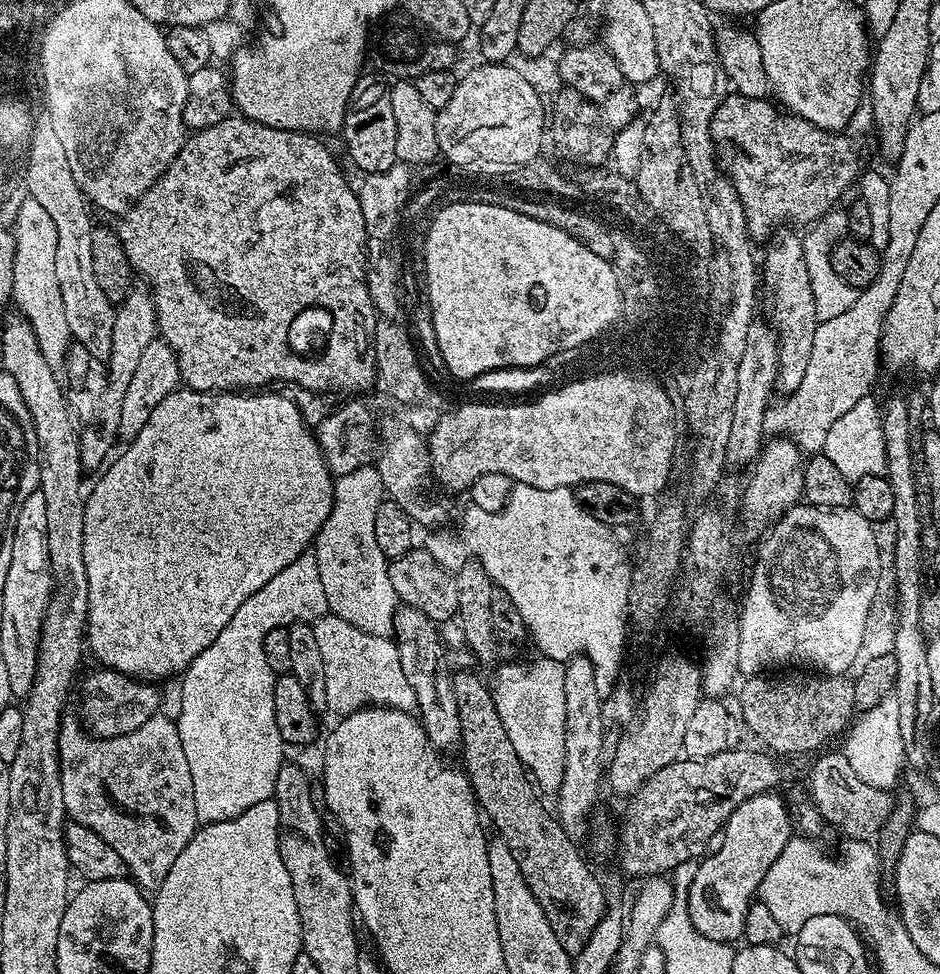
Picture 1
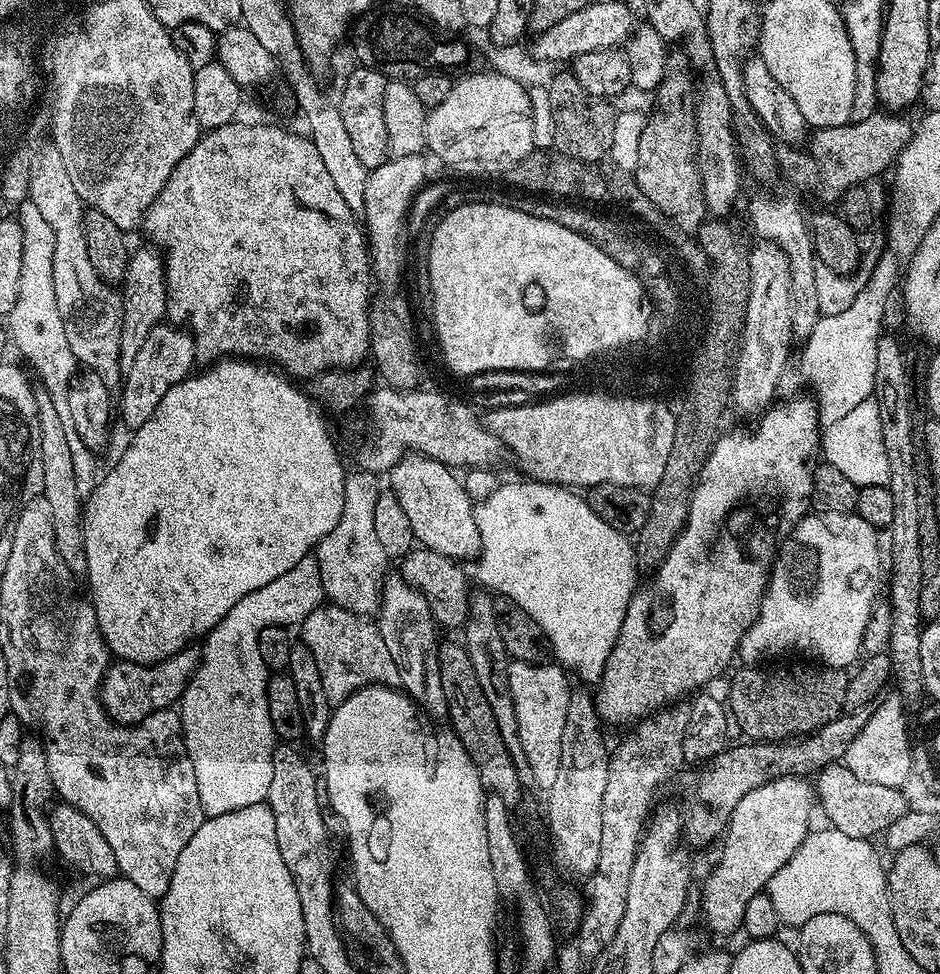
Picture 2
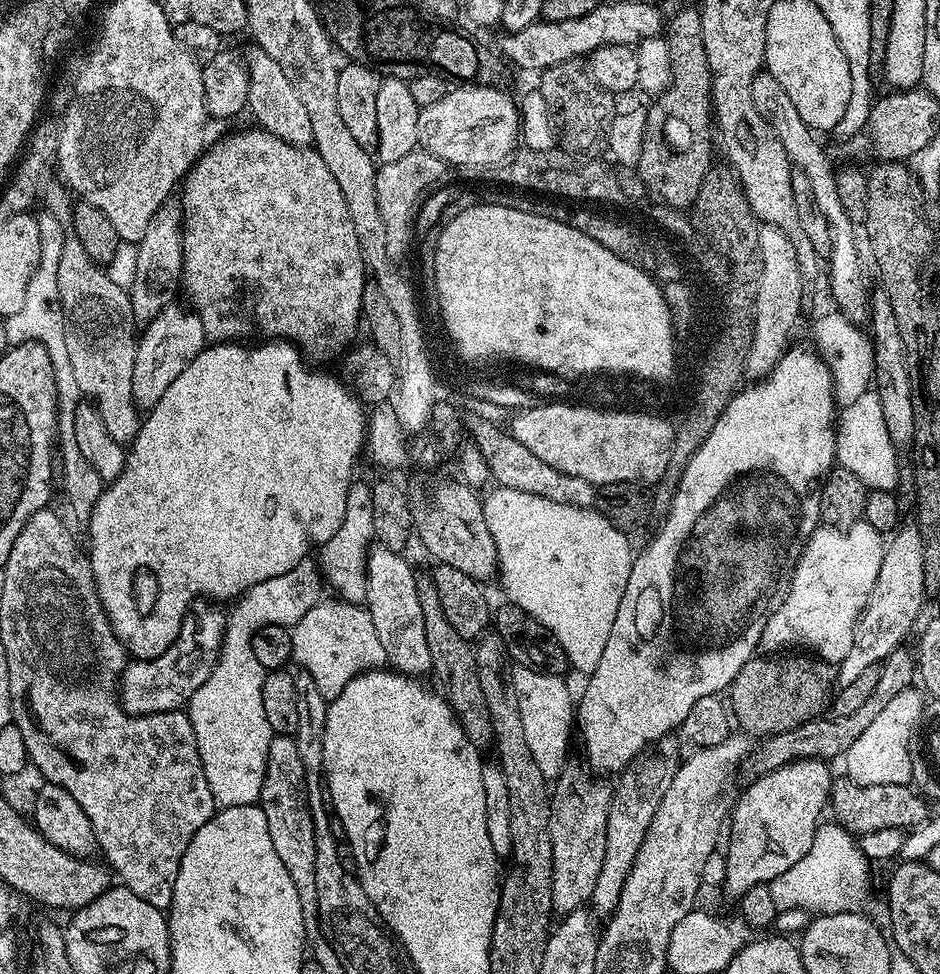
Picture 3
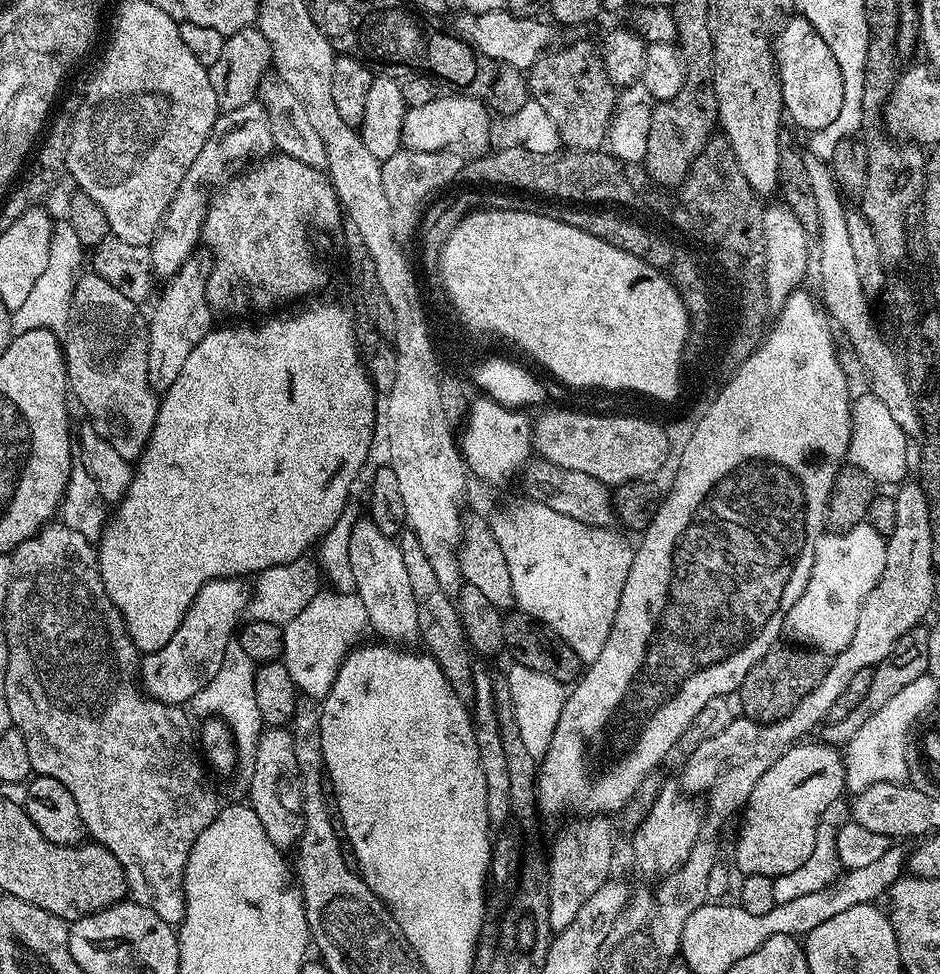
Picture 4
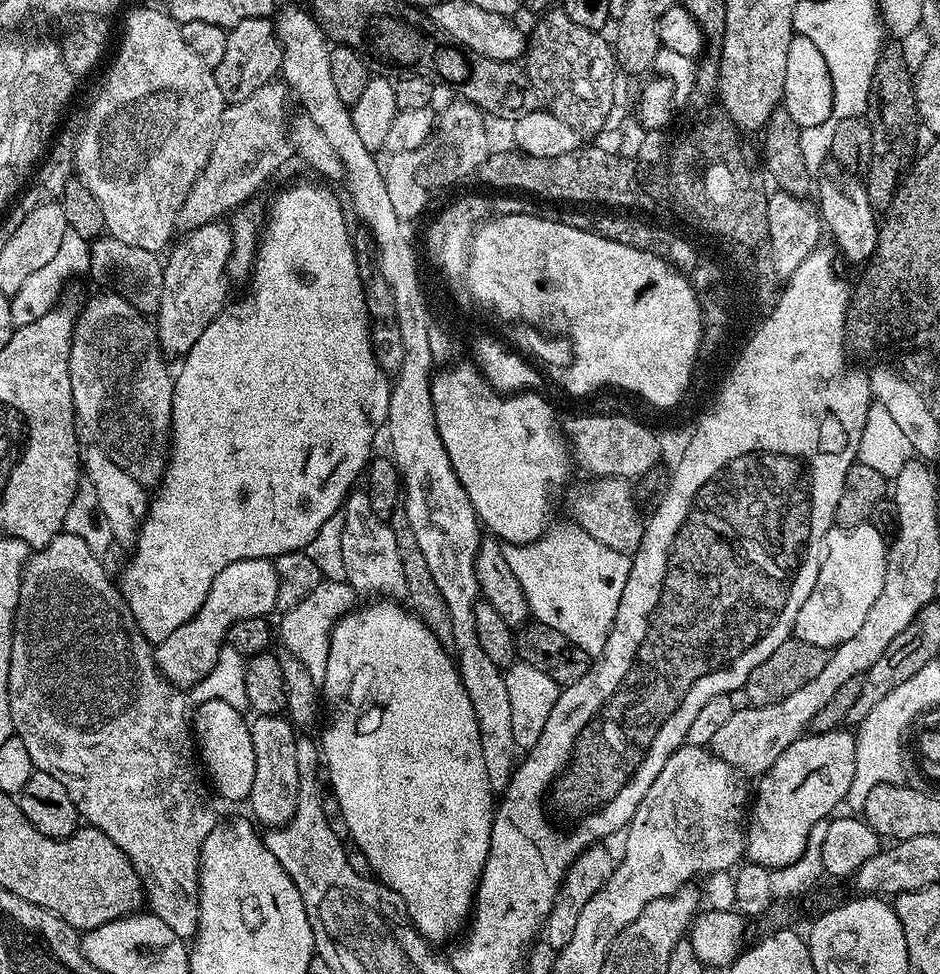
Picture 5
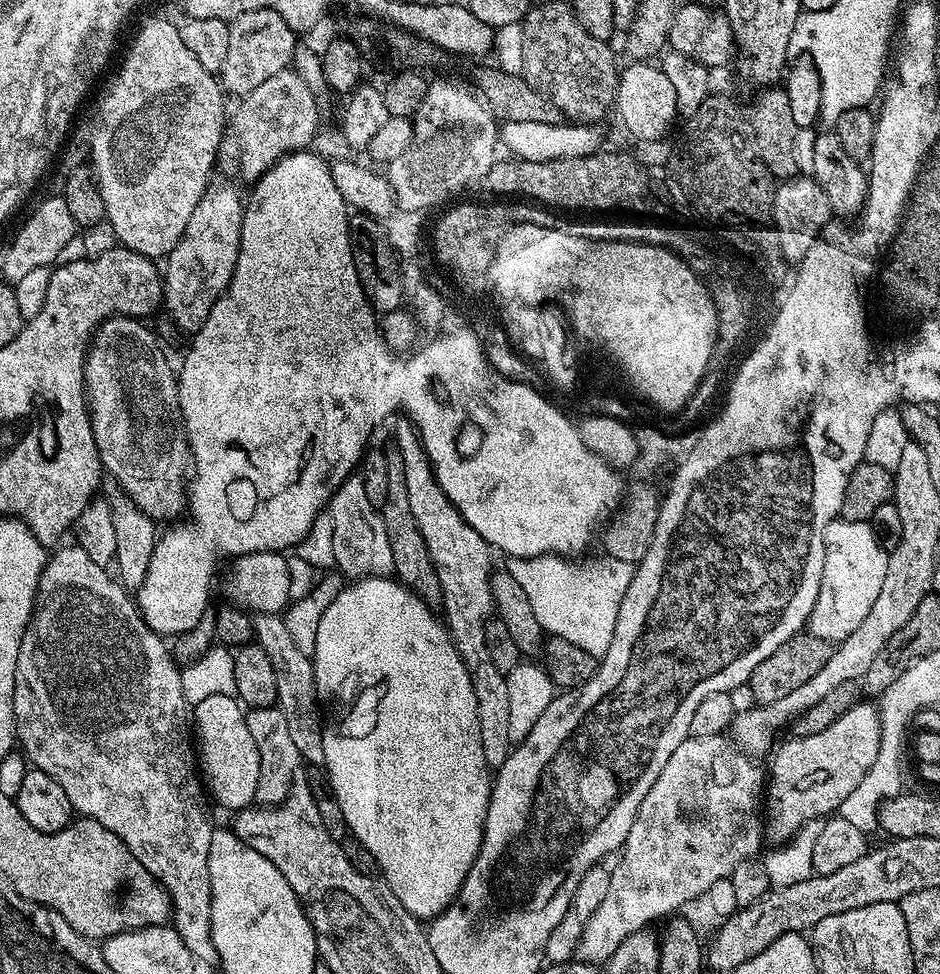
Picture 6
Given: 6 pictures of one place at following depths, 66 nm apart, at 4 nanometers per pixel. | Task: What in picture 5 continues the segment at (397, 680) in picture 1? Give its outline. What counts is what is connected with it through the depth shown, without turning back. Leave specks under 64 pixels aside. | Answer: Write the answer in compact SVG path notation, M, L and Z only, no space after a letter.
M321 579L318 586L314 586L314 590L310 590L310 594L306 594L298 601L294 607L287 609L283 613L284 617L280 620L280 628L278 624L278 640L282 645L283 651L289 652L294 658L298 658L298 662L302 662L302 666L306 668L306 672L310 674L310 678L315 682L323 681L326 674L326 658L328 657L328 639L332 637L332 626L344 615L345 612L351 612L357 607L358 594L349 586L347 580L326 580Z

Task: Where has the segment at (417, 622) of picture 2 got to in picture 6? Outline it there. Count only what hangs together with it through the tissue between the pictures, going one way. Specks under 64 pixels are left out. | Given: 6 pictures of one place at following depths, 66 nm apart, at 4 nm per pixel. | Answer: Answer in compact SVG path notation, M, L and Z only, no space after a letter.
M353 474L338 486L328 501L326 515L334 526L334 562L345 577L387 576L395 573L394 554L390 551L390 538L386 538L386 522L381 509L376 508L366 495L366 486L359 475Z

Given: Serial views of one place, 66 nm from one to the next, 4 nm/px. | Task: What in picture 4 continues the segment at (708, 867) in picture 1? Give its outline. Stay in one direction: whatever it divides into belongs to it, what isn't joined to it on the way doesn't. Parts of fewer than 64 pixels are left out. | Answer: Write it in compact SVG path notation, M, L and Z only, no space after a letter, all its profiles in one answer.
M808 743L793 744L778 762L774 762L774 766L770 766L770 770L766 770L766 774L762 774L762 778L758 778L758 782L754 782L754 790L742 809L744 821L736 836L736 864L744 876L762 874L775 878L790 874L790 870L798 870L814 850L815 832L825 815L823 812L839 798L840 792L845 791L843 755L831 744Z

